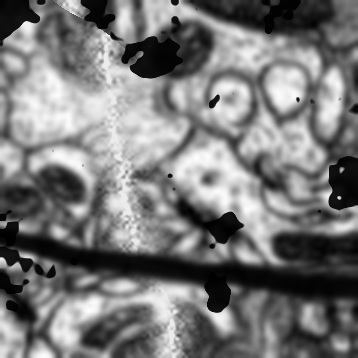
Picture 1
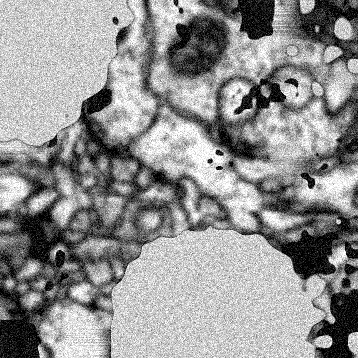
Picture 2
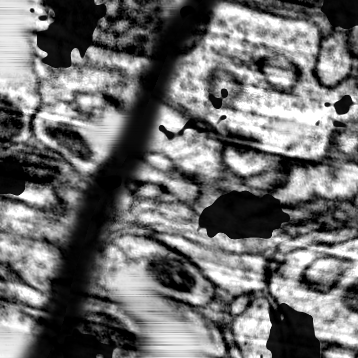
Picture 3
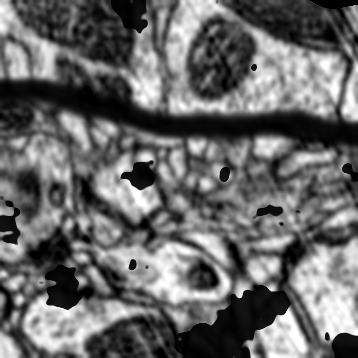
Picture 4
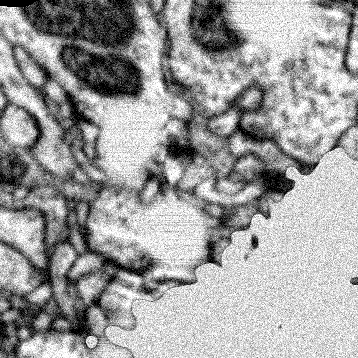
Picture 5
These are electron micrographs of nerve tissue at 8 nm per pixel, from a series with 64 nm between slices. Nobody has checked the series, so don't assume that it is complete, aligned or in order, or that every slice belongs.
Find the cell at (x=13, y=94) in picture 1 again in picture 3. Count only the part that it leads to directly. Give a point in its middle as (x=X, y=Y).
(x=79, y=76)

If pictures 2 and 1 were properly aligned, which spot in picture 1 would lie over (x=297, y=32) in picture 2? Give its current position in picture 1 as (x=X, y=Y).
(x=291, y=24)

